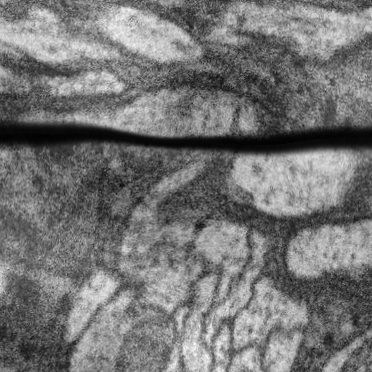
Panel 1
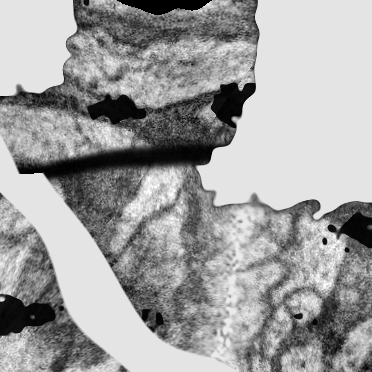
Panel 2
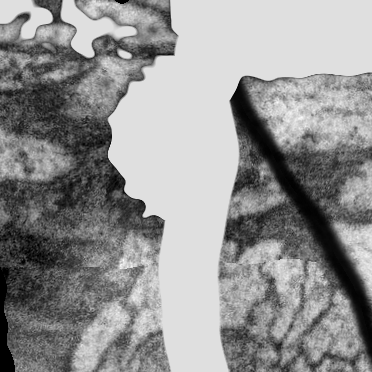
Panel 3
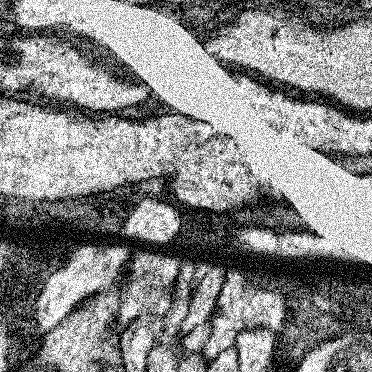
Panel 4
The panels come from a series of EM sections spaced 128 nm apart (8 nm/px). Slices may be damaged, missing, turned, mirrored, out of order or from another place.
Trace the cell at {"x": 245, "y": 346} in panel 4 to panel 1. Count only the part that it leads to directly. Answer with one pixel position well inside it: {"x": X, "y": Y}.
{"x": 279, "y": 356}

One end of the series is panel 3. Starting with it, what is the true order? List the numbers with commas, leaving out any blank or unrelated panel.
3, 1, 4, 2

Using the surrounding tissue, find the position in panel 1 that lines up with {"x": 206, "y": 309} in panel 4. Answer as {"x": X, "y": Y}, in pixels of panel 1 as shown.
{"x": 248, "y": 289}

